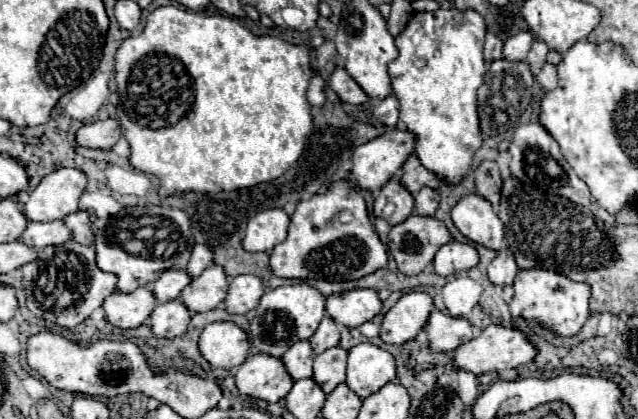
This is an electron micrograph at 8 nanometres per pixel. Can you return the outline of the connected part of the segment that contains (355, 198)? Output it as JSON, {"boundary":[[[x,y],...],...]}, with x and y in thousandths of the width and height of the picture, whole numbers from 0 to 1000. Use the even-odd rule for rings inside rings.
{"boundary":[[[528,430],[513,449],[513,458],[472,477],[456,516],[450,568],[425,601],[425,644],[440,663],[494,663],[516,673],[563,668],[603,630],[607,592],[597,582],[578,530],[572,473],[547,439],[547,430]],[[534,501],[547,501],[553,511],[547,535],[531,530]]]}

